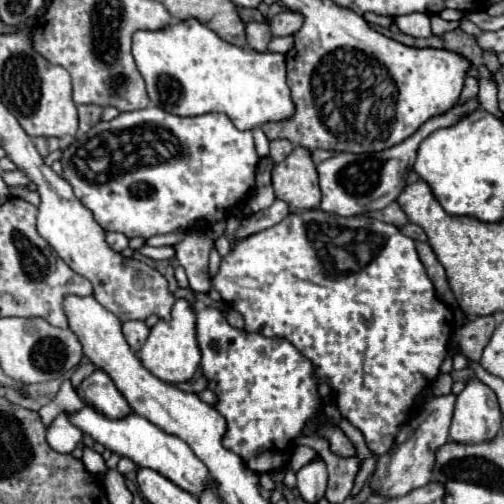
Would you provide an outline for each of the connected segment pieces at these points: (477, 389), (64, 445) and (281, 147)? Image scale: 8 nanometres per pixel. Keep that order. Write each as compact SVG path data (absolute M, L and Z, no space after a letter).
M472 379L456 399L456 409L450 427L454 443L488 443L500 433L500 405L496 393Z
M60 413L46 431L48 445L58 453L72 453L76 449L76 445L82 441L82 437L84 437L84 433L76 431L76 427L72 427L72 423L68 423L68 415L64 415L64 413Z
M288 139L270 141L270 157L272 157L276 163L280 163L282 159L286 159L292 149L294 149L294 145L292 145Z

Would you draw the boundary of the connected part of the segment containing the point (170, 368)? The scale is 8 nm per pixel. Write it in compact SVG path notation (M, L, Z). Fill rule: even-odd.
M176 299L170 319L164 321L160 319L152 331L142 349L138 351L142 365L156 375L164 383L182 383L194 377L196 367L200 365L200 347L196 339L196 309L188 299Z

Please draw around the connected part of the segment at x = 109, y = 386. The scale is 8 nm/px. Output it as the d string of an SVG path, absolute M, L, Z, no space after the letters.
M96 369L88 379L82 381L78 395L86 405L96 407L96 411L102 415L108 415L108 419L124 419L124 415L132 413L124 395L116 389L110 375L102 369Z

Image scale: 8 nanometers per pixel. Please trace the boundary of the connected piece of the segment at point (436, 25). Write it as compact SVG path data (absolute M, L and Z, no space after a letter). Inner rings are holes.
M432 17L432 33L436 37L440 37L440 35L452 31L452 29L456 29L458 25L460 25L460 21L444 21L442 17Z

